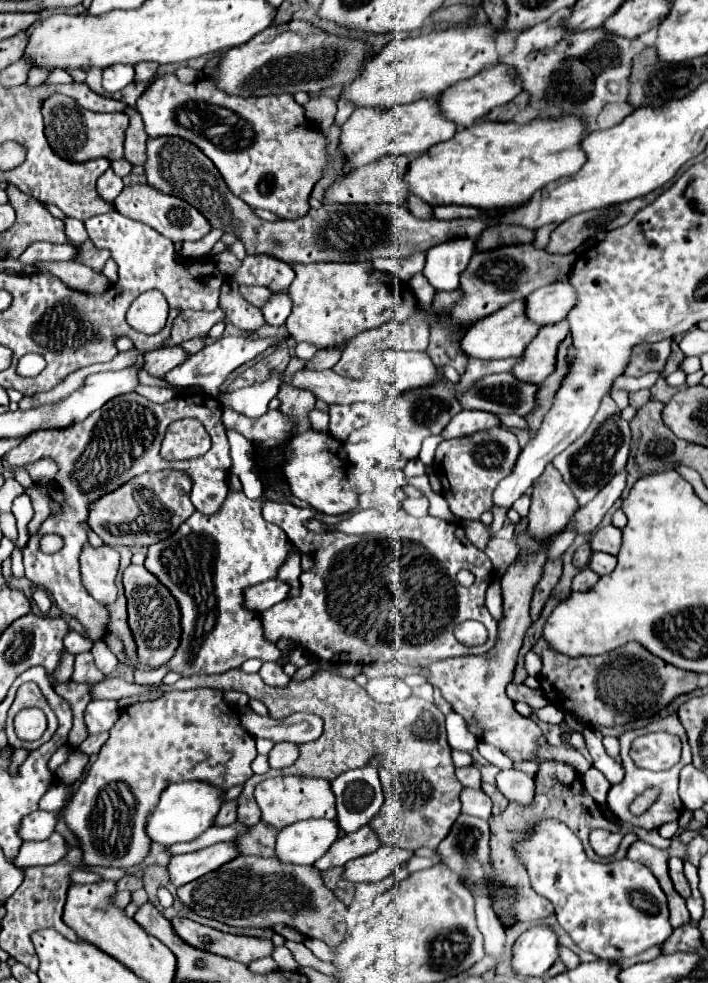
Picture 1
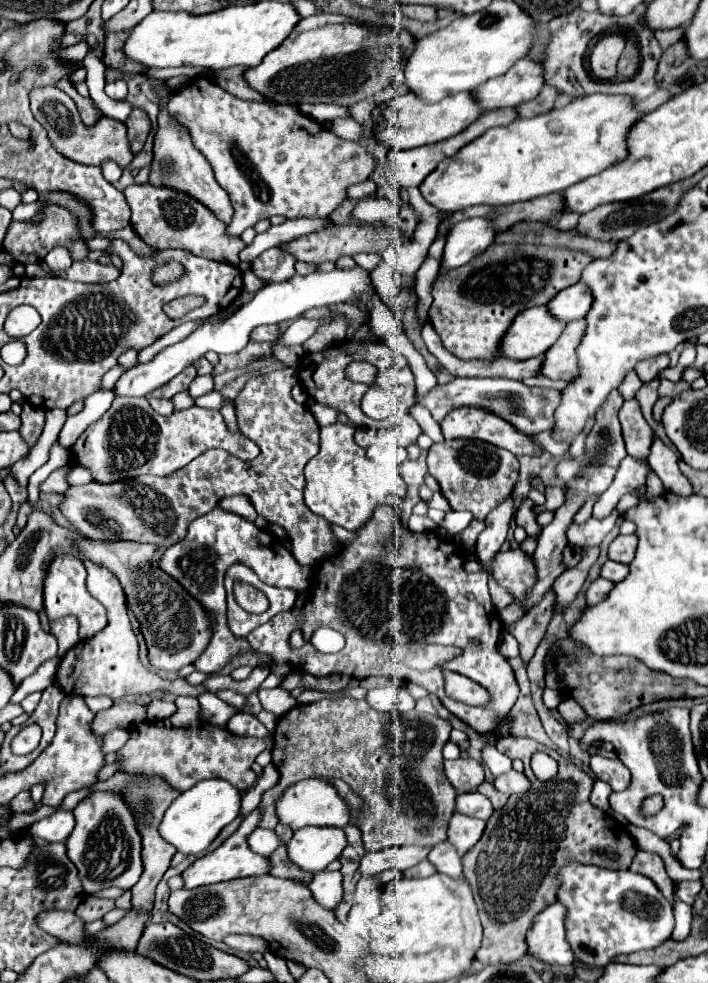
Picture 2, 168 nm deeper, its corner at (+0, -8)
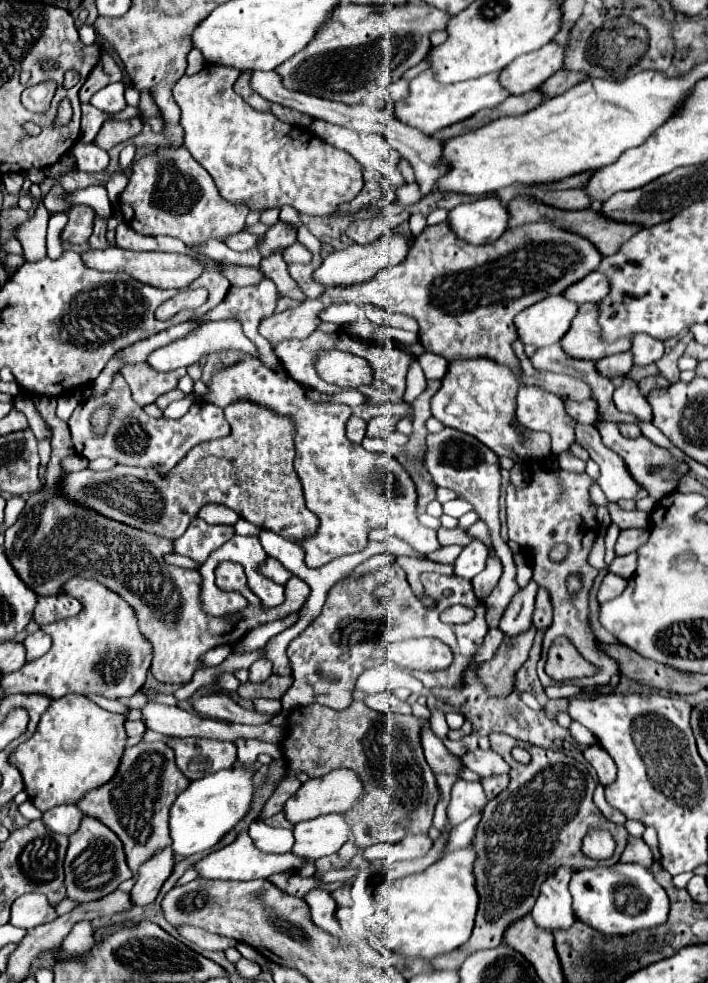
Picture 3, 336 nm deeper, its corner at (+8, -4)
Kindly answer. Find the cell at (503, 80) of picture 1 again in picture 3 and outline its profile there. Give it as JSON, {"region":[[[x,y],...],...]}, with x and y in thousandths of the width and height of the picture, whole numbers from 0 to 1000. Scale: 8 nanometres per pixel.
{"region":[[[775,43],[767,49],[750,55],[739,55],[713,67],[705,73],[705,85],[719,96],[744,96],[756,90],[761,92],[764,85],[792,69],[792,65],[795,47]]]}

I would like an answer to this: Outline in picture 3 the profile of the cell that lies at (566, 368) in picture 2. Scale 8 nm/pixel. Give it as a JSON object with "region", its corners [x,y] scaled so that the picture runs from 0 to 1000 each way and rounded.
{"region":[[[823,309],[818,311],[818,317],[812,319],[804,338],[790,346],[792,354],[806,362],[818,366],[846,366],[863,360],[886,358],[891,356],[891,348],[871,346],[869,350],[852,350],[846,346],[846,332],[840,330],[840,309]]]}

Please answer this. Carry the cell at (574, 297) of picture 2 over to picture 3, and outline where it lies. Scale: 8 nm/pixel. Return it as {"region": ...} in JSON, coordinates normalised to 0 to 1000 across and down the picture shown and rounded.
{"region":[[[835,277],[823,285],[806,289],[795,301],[801,301],[804,307],[812,309],[829,309],[829,307],[846,307],[852,301],[857,301],[857,283],[849,277]]]}

